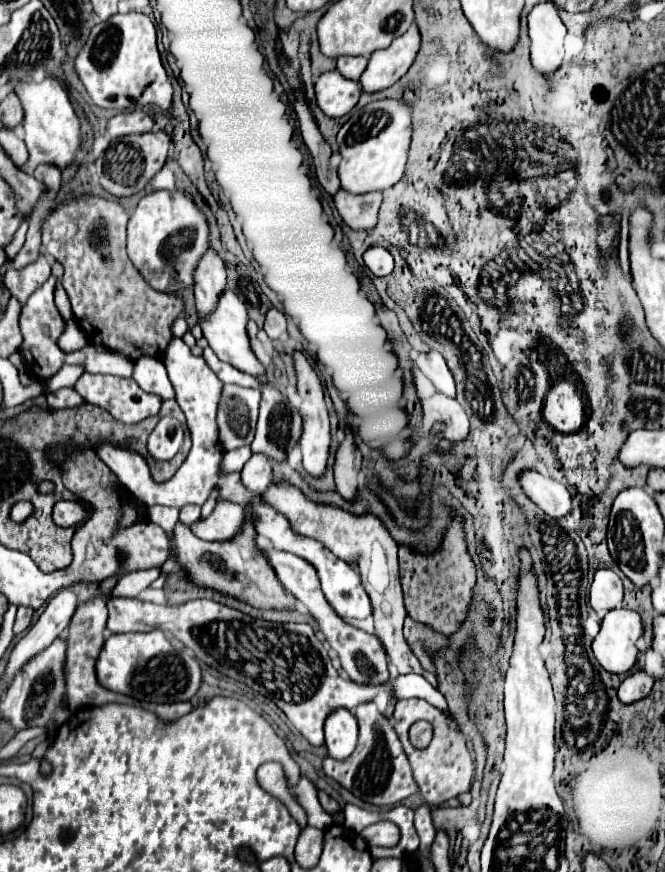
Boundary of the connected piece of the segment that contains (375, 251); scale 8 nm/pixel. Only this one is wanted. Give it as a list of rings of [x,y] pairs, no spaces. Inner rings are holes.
[[[369,247],[363,255],[363,261],[365,261],[365,267],[377,277],[385,277],[393,271],[393,257],[383,247]]]

